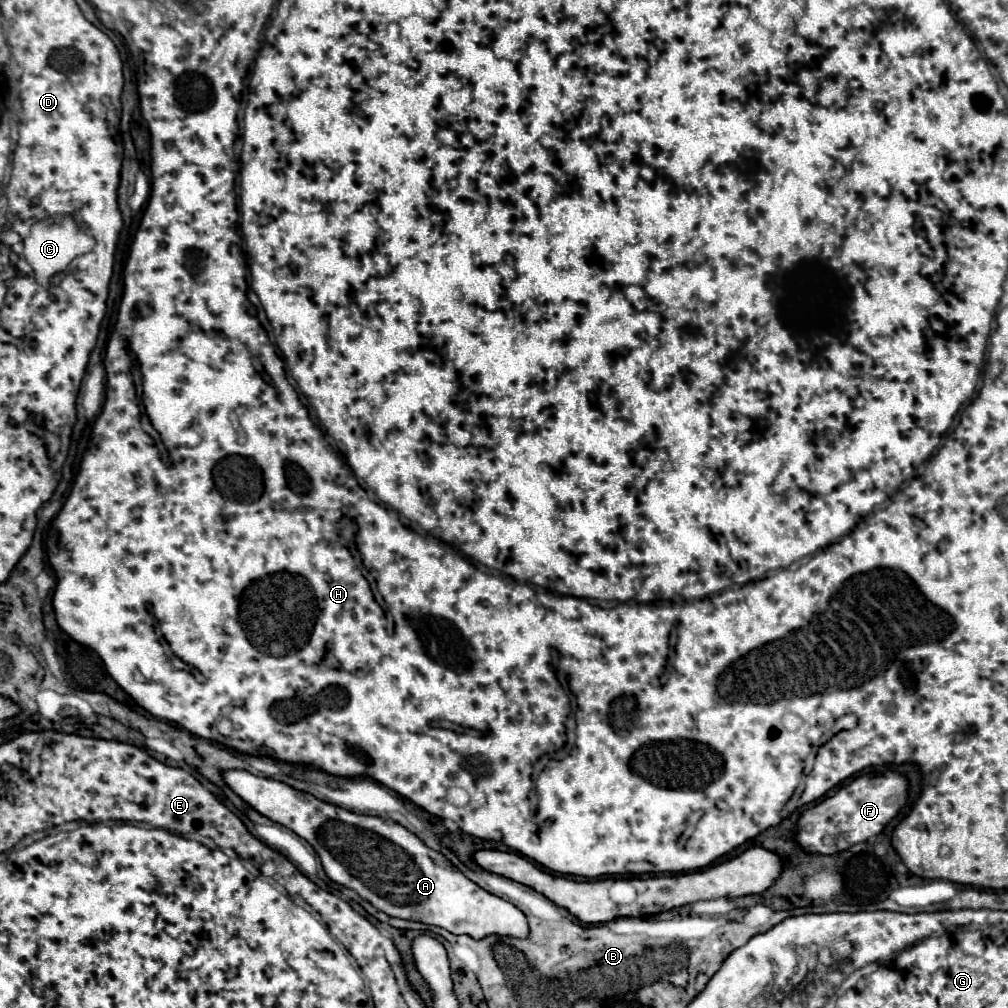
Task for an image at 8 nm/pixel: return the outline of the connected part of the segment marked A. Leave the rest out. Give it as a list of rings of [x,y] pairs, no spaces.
[[[224,771],[224,779],[258,813],[306,839],[332,881],[354,889],[386,915],[436,925],[454,935],[470,935],[472,939],[484,939],[488,935],[526,939],[530,935],[528,919],[518,907],[472,883],[442,853],[426,847],[402,825],[346,811],[310,793],[296,791],[286,783],[256,777],[248,771]]]

